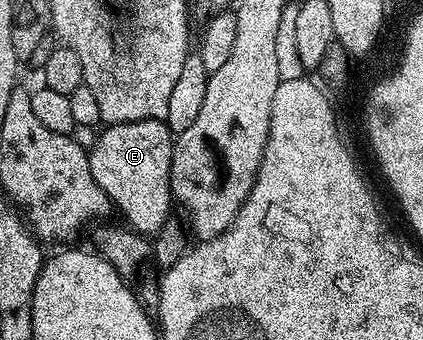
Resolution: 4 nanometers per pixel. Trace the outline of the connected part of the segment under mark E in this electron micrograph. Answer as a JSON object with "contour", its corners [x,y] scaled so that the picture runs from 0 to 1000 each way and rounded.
{"contour":[[[350,350],[307,362],[270,362],[236,388],[239,400],[208,435],[215,521],[253,568],[260,600],[286,618],[286,632],[312,676],[359,694],[404,638],[400,597],[411,594],[400,553],[411,388],[388,356]]]}

